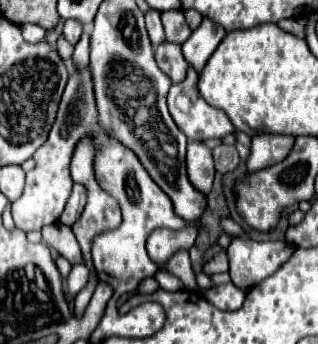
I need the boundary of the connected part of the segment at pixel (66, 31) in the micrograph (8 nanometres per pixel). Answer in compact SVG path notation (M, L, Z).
M67 19L65 25L63 25L63 35L67 37L67 41L71 45L75 45L81 37L81 31L83 31L83 25L77 21L77 19Z

